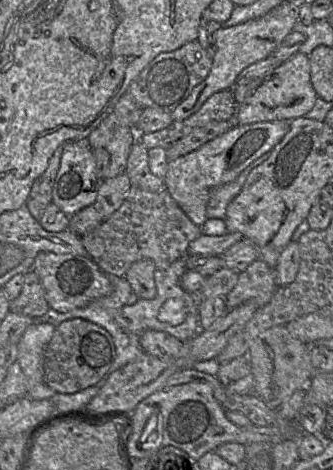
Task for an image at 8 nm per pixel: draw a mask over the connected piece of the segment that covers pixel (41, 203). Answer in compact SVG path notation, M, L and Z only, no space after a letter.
M64 144L57 147L44 173L33 182L25 202L31 215L38 221L52 202L52 187L60 167L63 148Z

